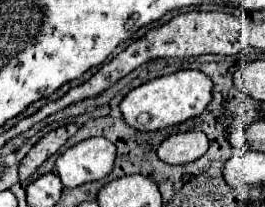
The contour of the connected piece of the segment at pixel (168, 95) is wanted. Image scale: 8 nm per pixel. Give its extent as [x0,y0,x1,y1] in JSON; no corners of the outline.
[119,70,213,130]

